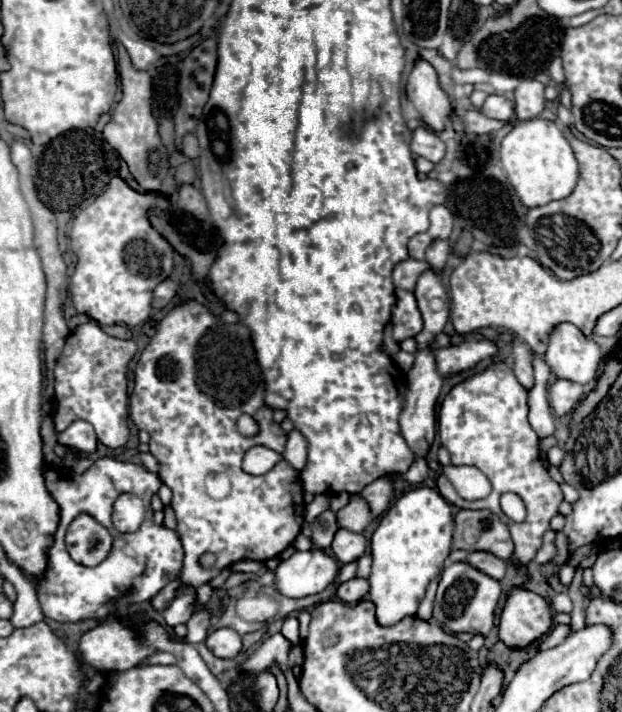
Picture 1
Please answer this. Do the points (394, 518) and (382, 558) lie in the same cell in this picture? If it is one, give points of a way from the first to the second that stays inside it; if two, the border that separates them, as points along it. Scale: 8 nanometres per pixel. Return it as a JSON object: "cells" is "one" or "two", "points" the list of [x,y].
{"cells":"one","points":[[392,546]]}

